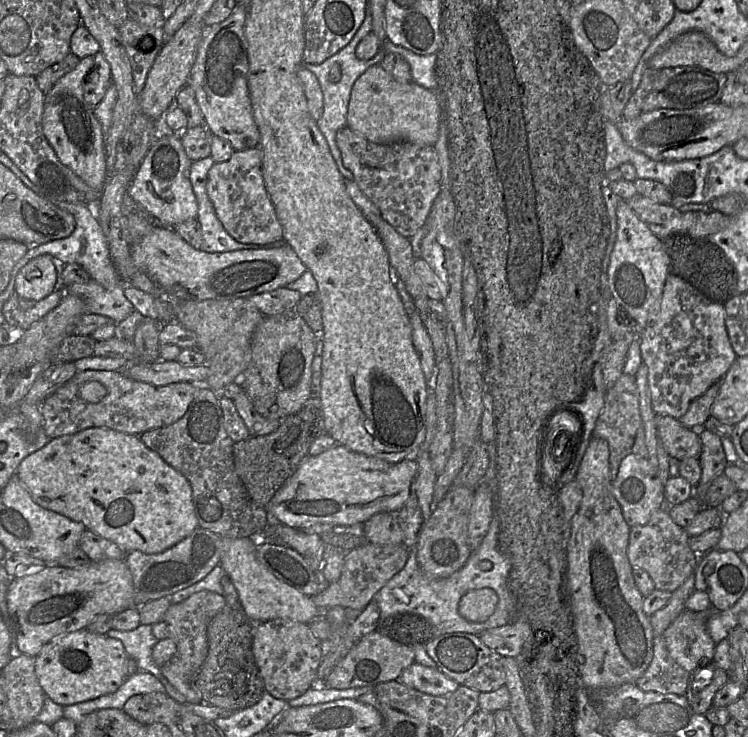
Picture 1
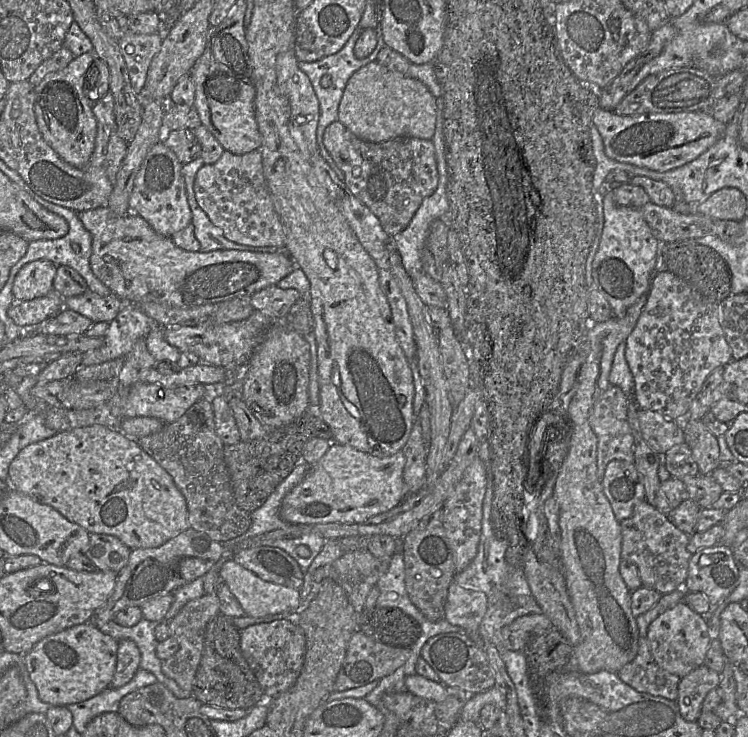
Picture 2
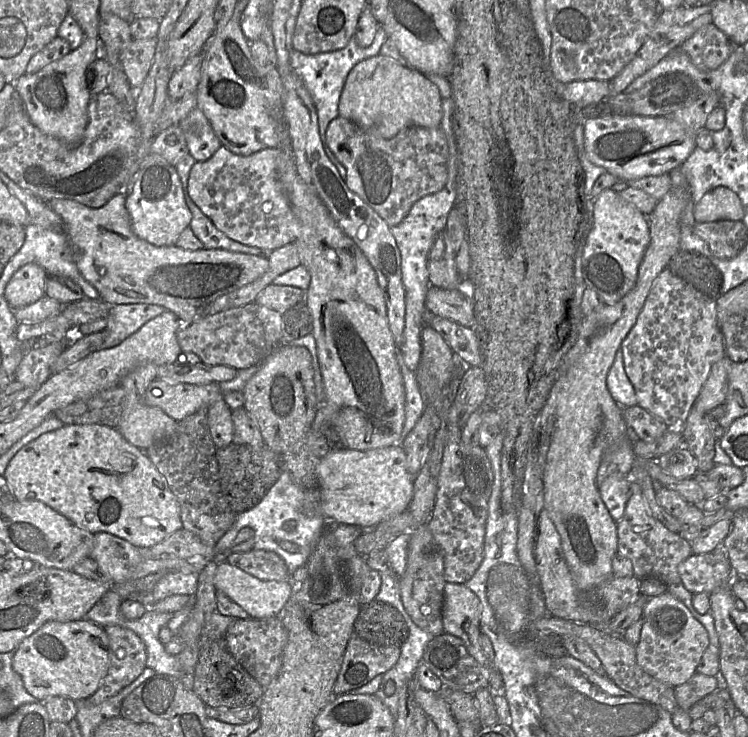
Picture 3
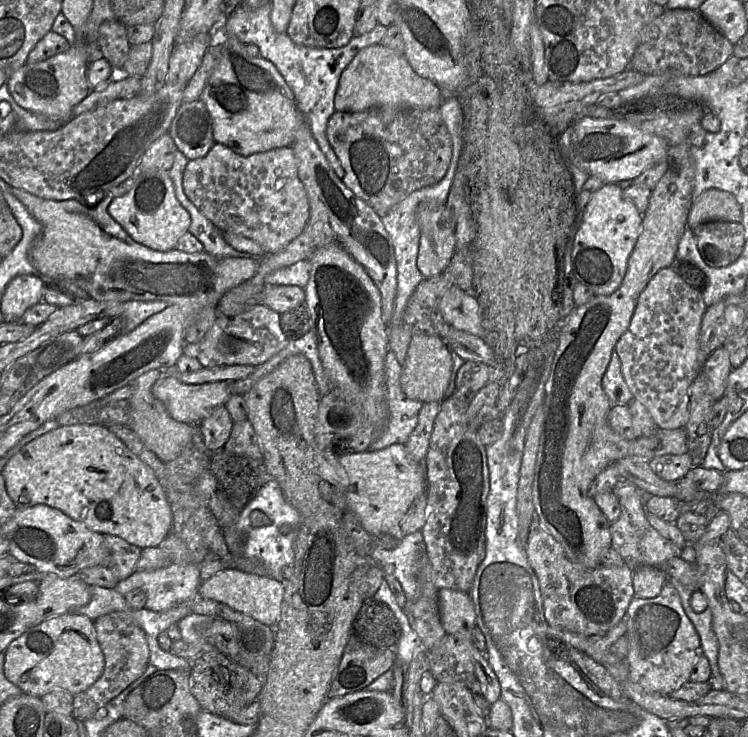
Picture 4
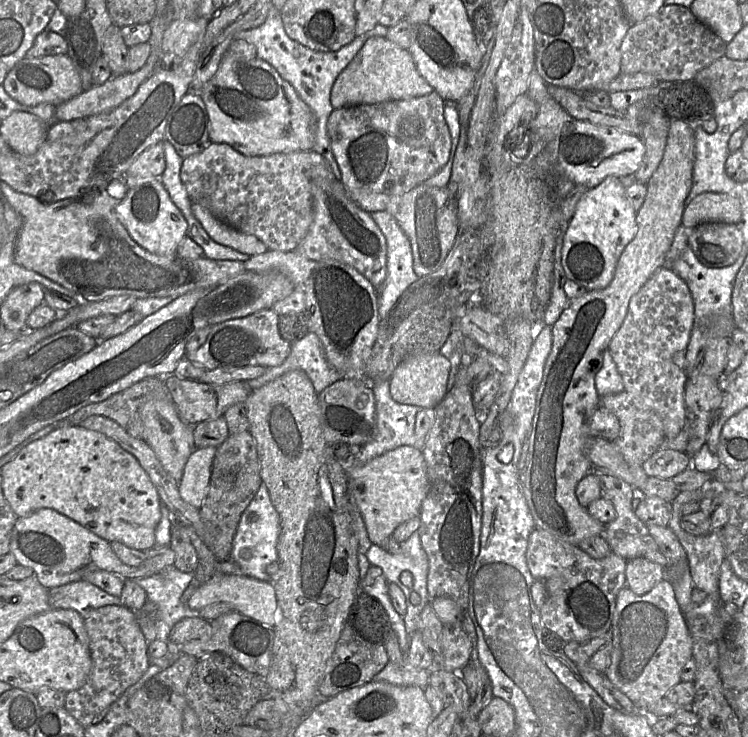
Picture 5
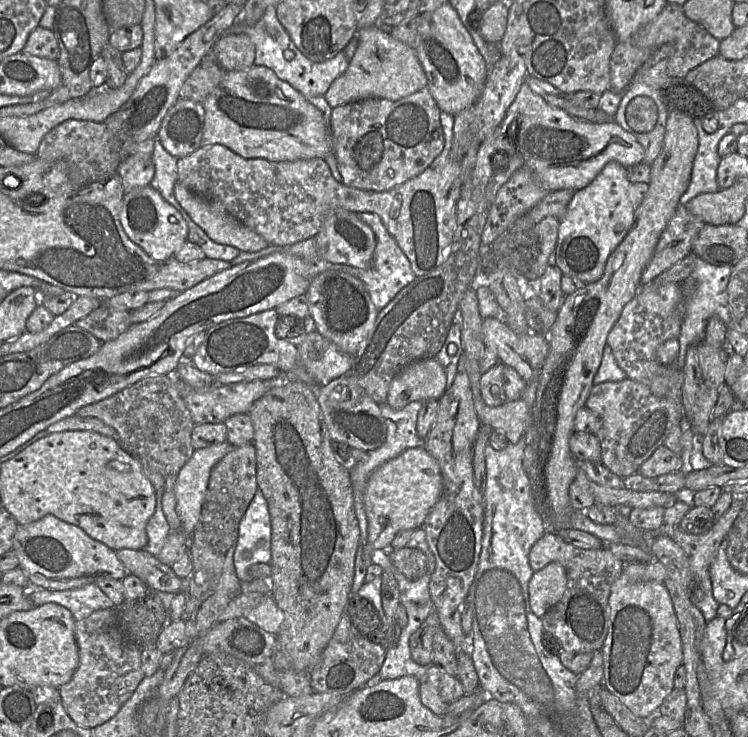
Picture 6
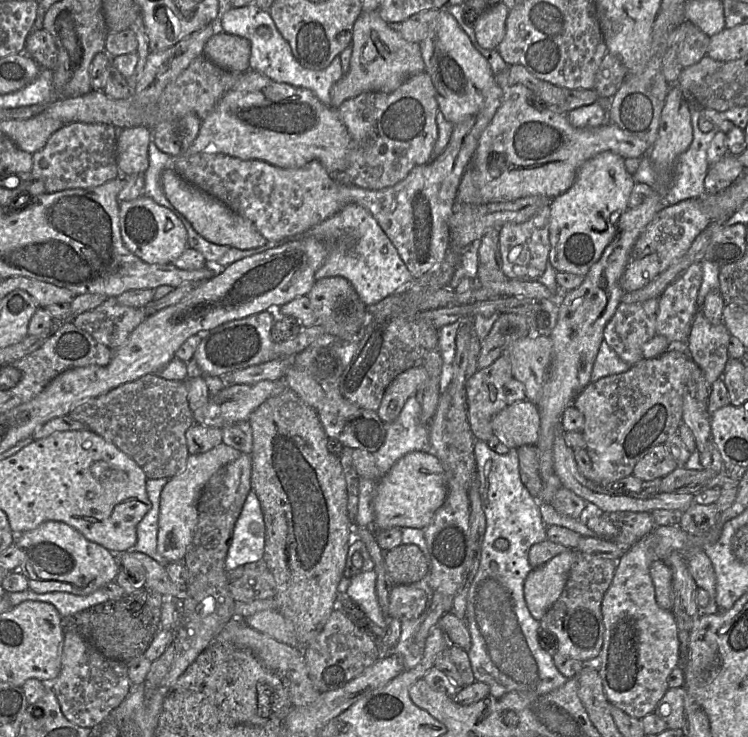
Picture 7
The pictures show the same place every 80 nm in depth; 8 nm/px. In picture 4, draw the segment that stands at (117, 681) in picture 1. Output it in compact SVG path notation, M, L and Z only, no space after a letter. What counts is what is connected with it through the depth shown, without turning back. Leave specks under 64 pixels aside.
M68 612L48 618L26 630L21 636L13 640L5 650L3 667L7 680L23 693L39 698L56 690L67 691L73 696L81 693L101 676L103 669L104 656L97 640L94 621L77 612Z

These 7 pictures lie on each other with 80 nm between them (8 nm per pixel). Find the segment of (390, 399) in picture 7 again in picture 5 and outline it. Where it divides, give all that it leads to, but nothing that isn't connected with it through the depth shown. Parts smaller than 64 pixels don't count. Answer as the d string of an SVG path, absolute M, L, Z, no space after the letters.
M440 351L416 352L407 356L389 379L391 397L401 404L412 404L419 408L435 408L449 391L448 379L451 363Z

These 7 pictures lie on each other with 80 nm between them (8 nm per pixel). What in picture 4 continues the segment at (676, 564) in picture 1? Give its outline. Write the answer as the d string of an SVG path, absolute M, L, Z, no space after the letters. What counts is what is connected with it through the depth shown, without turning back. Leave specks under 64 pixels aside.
M620 479L612 490L618 498L621 515L611 524L611 547L623 558L625 563L635 569L639 566L661 567L669 559L680 557L685 549L676 546L663 537L648 521L645 508L645 494L629 480Z

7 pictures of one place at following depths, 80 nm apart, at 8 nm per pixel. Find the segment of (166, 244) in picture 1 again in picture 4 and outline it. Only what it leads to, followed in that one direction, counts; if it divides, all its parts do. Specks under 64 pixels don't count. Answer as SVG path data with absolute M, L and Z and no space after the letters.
M10 187L10 192L27 208L30 214L41 224L42 230L40 235L34 240L31 249L29 251L29 259L31 264L43 275L48 276L57 280L69 281L80 289L86 291L89 295L89 298L98 300L98 301L164 301L169 305L177 305L181 309L186 309L187 314L189 315L189 323L185 330L185 343L197 343L203 339L209 329L212 327L216 317L218 316L217 302L226 292L238 287L242 283L251 279L257 269L259 262L255 259L250 258L237 258L237 257L226 257L226 258L217 258L209 253L203 251L200 253L186 253L183 251L177 250L174 248L166 252L160 252L152 250L136 241L134 241L122 228L122 226L117 223L115 219L109 214L108 208L114 199L120 198L123 195L121 194L112 194L112 191L105 193L104 197L100 202L94 206L88 206L82 204L76 200L65 200L65 201L54 201L54 200L45 200L34 194L28 193L22 189Z

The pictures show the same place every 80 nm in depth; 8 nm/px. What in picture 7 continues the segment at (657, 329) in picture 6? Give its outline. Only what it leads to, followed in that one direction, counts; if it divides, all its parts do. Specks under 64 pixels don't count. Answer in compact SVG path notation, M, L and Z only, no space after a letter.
M659 297L644 302L620 303L615 314L604 329L604 341L627 364L633 366L643 358L643 345L654 338L656 333L656 318L659 308Z

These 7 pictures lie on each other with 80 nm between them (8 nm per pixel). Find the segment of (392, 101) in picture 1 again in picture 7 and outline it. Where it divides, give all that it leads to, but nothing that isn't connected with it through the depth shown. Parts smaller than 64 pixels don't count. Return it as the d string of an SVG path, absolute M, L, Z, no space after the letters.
M379 10L358 16L353 25L351 46L349 70L330 91L332 108L338 109L344 101L362 93L391 93L409 77L425 71L420 44L406 41L398 31L391 29Z

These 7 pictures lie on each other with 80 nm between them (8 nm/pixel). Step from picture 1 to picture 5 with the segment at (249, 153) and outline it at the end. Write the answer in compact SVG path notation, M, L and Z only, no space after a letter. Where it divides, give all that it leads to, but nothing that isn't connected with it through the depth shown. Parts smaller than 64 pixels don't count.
M210 143L203 151L183 160L180 178L192 202L209 210L215 217L246 234L256 236L268 248L295 250L306 236L313 220L312 179L336 181L322 155L312 151L245 156L226 143Z

